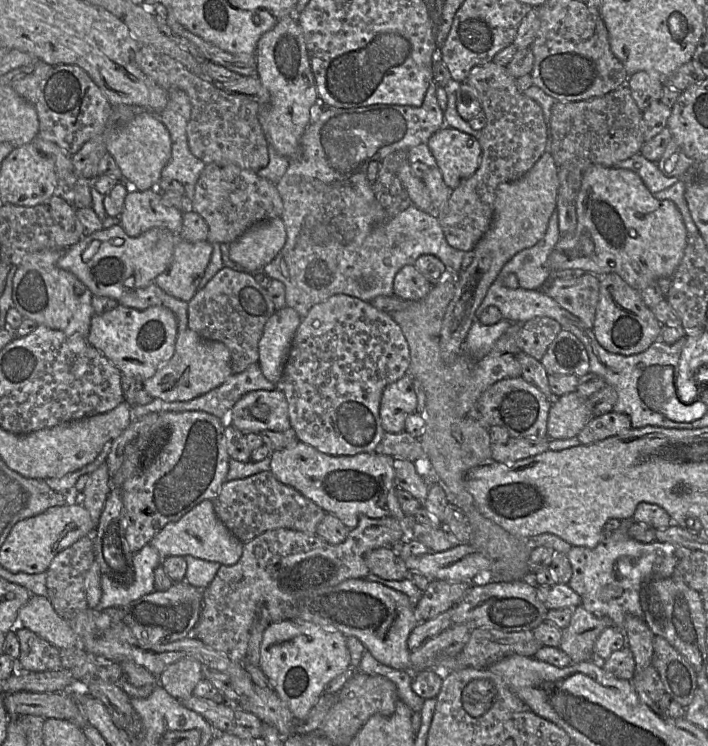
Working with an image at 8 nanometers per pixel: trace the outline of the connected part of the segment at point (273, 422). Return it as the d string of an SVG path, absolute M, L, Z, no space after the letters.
M255 390L242 396L228 415L227 424L242 434L271 430L283 432L291 428L288 404L284 393Z

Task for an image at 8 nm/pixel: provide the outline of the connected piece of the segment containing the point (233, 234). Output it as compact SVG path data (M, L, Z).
M211 163L205 165L197 180L190 209L199 214L207 223L208 242L231 244L253 225L280 217L283 212L283 203L275 185L258 177L254 172L241 169L233 164L219 165Z

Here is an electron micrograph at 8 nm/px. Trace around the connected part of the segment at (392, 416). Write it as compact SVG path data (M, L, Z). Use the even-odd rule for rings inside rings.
M406 374L384 389L379 414L386 433L404 432L407 417L417 413L418 398L413 382L414 378Z

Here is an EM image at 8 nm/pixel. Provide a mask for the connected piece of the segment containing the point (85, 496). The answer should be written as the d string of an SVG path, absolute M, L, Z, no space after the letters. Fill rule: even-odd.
M102 463L92 474L85 489L78 495L79 502L87 509L92 521L97 525L108 493L111 489L111 477L108 466Z

